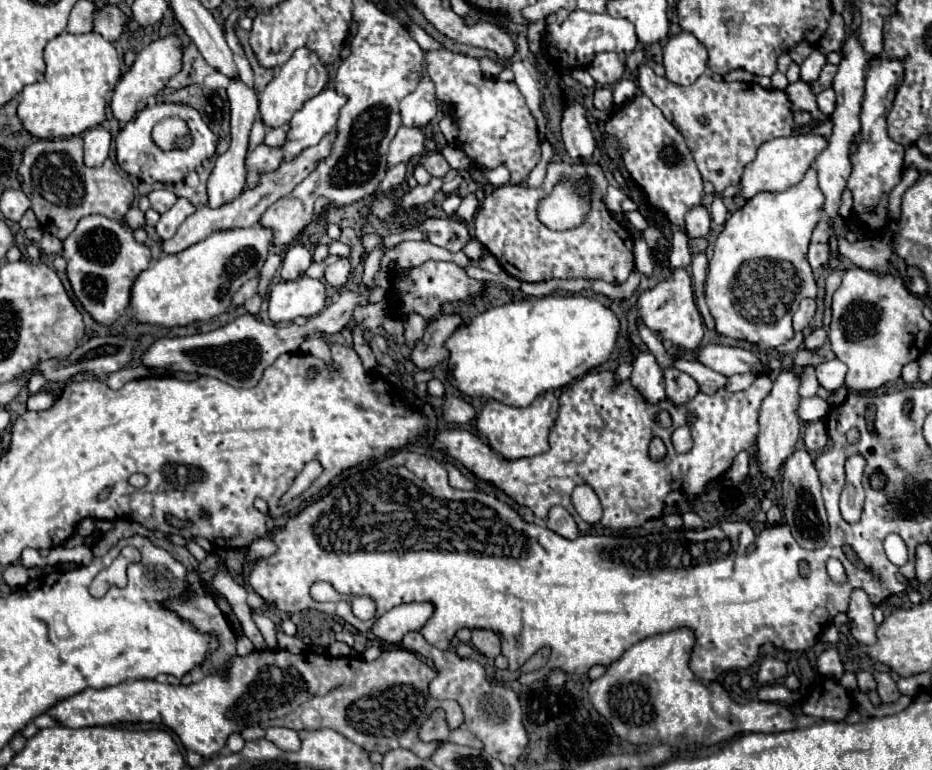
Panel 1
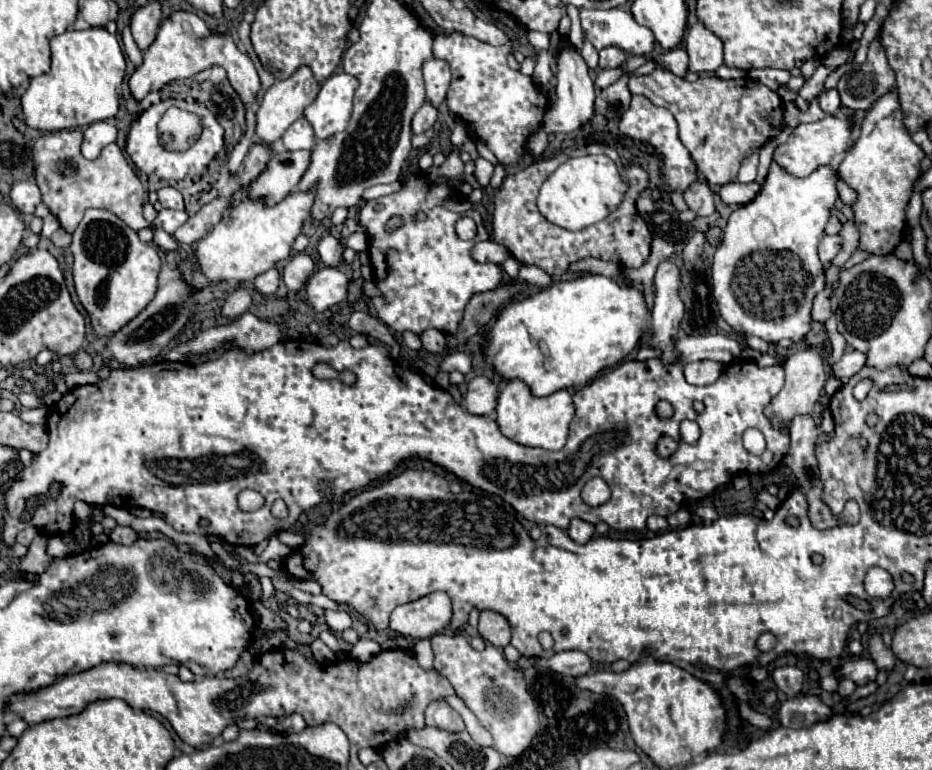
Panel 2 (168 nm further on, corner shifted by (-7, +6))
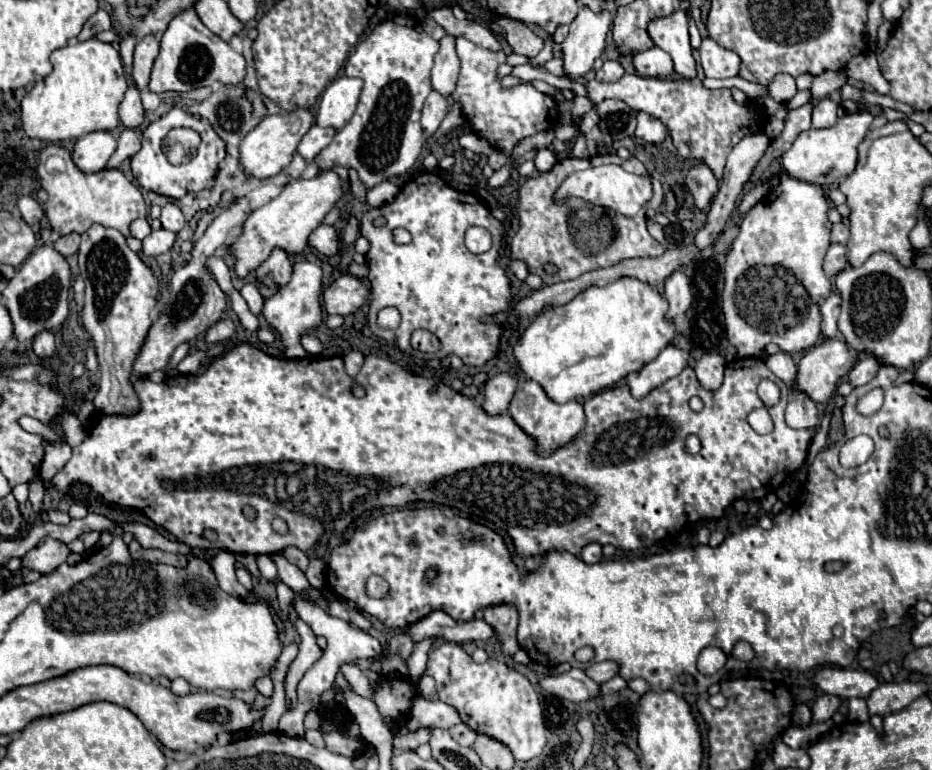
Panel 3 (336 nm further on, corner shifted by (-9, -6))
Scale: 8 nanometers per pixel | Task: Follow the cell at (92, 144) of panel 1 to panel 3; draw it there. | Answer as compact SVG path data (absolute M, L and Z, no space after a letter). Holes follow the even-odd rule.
M90 132L76 140L72 160L82 172L98 172L106 168L106 162L114 150L116 138L110 132Z

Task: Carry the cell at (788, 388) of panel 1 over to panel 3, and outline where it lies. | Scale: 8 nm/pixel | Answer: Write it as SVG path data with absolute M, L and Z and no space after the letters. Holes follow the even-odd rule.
M822 340L820 344L806 350L798 362L796 388L808 394L816 404L828 402L836 390L838 380L850 372L858 356L860 354L852 350L844 340Z

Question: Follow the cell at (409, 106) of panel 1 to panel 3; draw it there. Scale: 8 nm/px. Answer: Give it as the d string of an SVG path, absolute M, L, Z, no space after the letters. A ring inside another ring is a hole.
M446 34L440 40L440 50L432 68L432 88L444 96L450 96L456 86L456 78L460 72L460 60L456 54L456 38Z

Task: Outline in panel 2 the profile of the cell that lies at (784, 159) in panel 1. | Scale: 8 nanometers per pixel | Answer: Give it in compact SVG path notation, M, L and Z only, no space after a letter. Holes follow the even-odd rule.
M826 116L812 124L800 124L794 128L790 138L774 150L772 158L780 168L784 168L788 174L792 174L796 178L810 176L818 166L830 164L830 160L836 154L842 154L846 150L848 140L850 140L850 130L852 130L850 122L840 120L838 116Z

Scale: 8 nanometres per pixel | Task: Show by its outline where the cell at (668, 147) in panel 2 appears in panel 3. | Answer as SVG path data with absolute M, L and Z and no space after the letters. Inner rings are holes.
M638 112L636 136L644 138L646 142L662 142L666 138L666 134L668 134L668 130L658 118L654 118L654 116L646 114L646 112Z

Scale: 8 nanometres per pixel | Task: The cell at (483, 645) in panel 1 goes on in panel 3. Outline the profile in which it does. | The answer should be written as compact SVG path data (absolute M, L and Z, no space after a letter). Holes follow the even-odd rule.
M496 604L484 608L484 620L494 626L496 636L500 638L504 654L514 654L520 646L516 642L516 628L518 628L518 610L512 604Z

